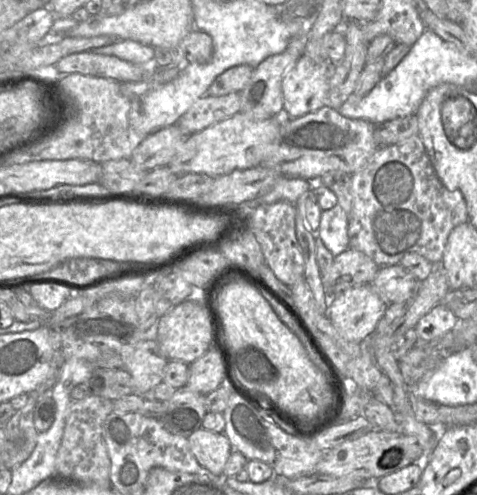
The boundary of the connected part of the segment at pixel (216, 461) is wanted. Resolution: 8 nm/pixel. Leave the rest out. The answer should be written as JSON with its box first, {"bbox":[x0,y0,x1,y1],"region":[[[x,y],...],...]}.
{"bbox":[189,428,232,475],"region":[[[200,428],[189,437],[189,449],[199,465],[216,475],[223,475],[232,446],[224,433]]]}

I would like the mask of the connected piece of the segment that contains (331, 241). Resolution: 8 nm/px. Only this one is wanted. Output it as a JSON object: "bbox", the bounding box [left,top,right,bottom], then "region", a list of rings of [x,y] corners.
{"bbox":[315,204,349,257],"region":[[[337,204],[333,208],[321,212],[320,224],[315,233],[316,238],[319,237],[335,257],[349,248],[347,228],[348,215]]]}

